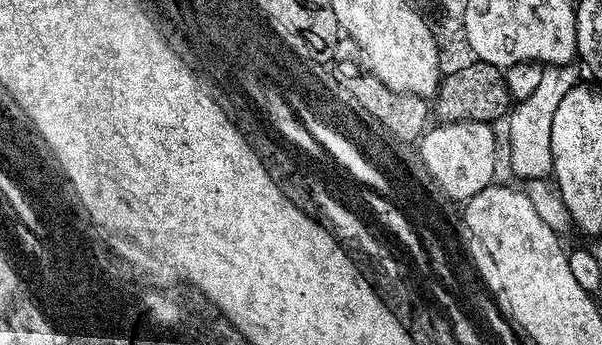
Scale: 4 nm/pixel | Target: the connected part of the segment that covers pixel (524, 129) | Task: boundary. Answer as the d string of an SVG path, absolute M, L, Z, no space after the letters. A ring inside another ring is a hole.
M578 64L548 65L544 68L541 83L535 88L533 95L518 102L506 118L507 141L511 144L511 169L519 177L547 177L552 176L553 147L553 115L557 106L573 87L580 84Z

